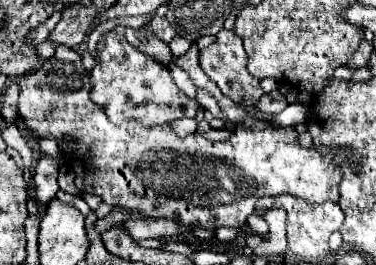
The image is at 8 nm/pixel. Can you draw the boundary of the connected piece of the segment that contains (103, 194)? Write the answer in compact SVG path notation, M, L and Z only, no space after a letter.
M61 45L61 47L57 47L55 55L53 55L49 61L45 61L35 73L25 73L23 77L19 77L19 105L17 105L17 115L19 115L19 123L25 125L31 133L35 133L39 139L55 137L57 143L59 143L59 151L65 151L65 139L71 137L71 141L69 141L69 153L67 153L67 163L69 163L71 171L75 173L75 185L77 185L77 189L81 189L83 193L99 195L99 197L103 199L103 203L115 207L109 217L97 219L95 229L97 229L99 233L107 231L107 229L113 227L115 223L127 221L127 217L129 217L127 211L129 211L129 209L135 209L135 211L143 213L145 217L153 217L153 219L159 219L159 217L177 219L177 221L183 223L183 225L201 225L201 227L207 227L207 229L213 229L213 227L233 227L233 229L239 229L239 227L245 225L249 213L255 209L257 199L263 197L263 195L283 195L283 193L289 193L289 195L295 195L295 197L303 197L303 199L309 201L309 203L323 203L323 201L337 201L337 199L339 199L339 181L341 181L341 173L339 173L339 167L337 167L335 161L333 161L335 153L319 153L317 149L303 149L303 147L299 147L295 127L281 127L281 129L275 129L275 127L271 127L271 125L269 125L269 127L265 125L265 129L261 127L259 131L249 131L249 127L251 127L253 123L259 123L259 121L247 119L245 123L241 123L241 125L243 125L241 129L237 127L237 131L233 131L233 135L231 135L229 141L209 141L209 139L205 139L205 137L199 135L199 133L191 133L191 135L187 135L185 139L181 139L181 137L177 137L171 129L163 129L160 128L160 126L148 128L148 133L133 133L133 131L125 131L122 129L122 126L111 123L111 121L107 119L105 111L103 111L97 103L91 101L89 93L91 93L91 79L89 79L89 71L83 69L81 55L79 55L75 49L69 49L67 45Z

